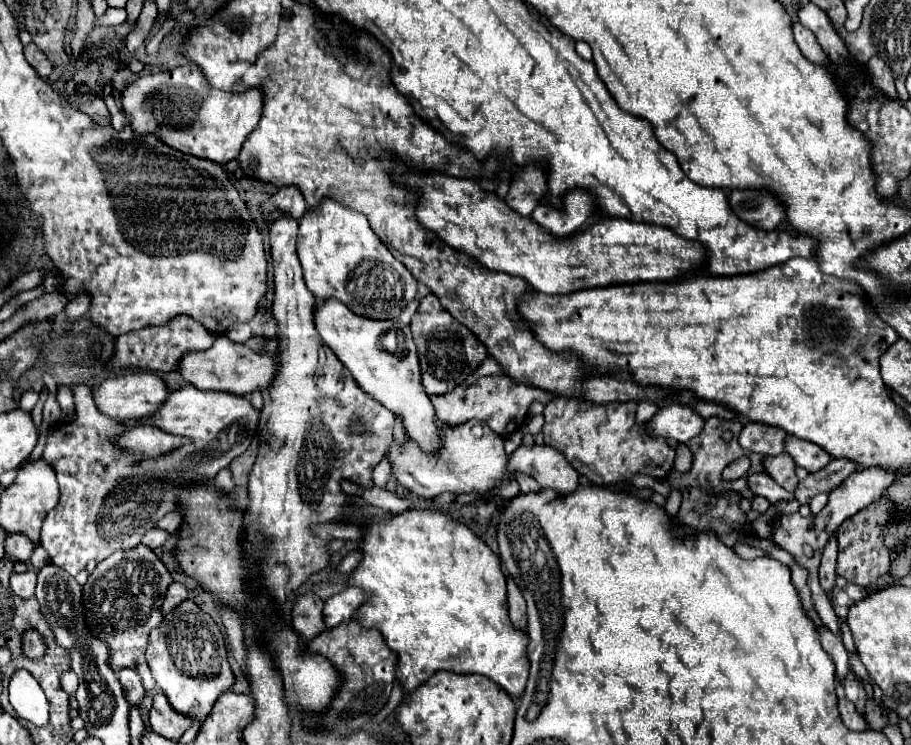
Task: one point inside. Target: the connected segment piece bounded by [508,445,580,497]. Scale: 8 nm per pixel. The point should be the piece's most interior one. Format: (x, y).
(549, 467)

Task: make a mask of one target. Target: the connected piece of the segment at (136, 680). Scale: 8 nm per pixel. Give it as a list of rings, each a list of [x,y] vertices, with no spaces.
[[[120,669],[118,675],[120,675],[120,683],[122,683],[122,687],[124,687],[124,693],[126,693],[128,701],[130,701],[132,705],[138,705],[138,703],[142,701],[144,693],[146,693],[138,671],[136,671],[136,669]]]

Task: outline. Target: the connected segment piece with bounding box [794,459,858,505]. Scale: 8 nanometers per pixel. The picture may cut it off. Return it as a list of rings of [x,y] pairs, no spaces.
[[[832,459],[824,469],[810,473],[804,481],[798,483],[798,487],[794,491],[794,499],[800,505],[808,505],[814,495],[834,491],[856,469],[858,469],[858,463],[854,463],[850,459]]]

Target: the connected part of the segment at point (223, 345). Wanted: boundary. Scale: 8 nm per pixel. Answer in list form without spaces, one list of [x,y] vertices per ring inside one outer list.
[[[216,337],[214,345],[206,351],[190,351],[182,357],[182,361],[178,361],[178,371],[182,373],[182,377],[192,383],[198,389],[204,391],[228,391],[234,395],[248,395],[252,391],[262,391],[266,389],[276,373],[276,359],[256,353],[252,349],[248,349],[246,345],[234,343],[228,337]]]

